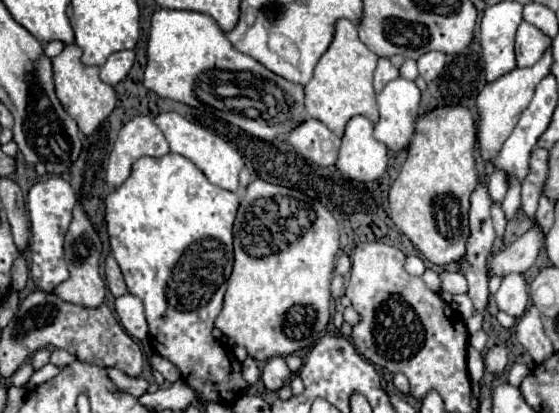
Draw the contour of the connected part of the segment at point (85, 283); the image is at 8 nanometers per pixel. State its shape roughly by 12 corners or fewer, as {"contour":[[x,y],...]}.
{"contour":[[77,205],[65,235],[69,279],[53,293],[83,307],[101,305],[101,241]]}

